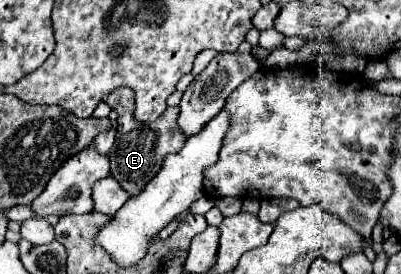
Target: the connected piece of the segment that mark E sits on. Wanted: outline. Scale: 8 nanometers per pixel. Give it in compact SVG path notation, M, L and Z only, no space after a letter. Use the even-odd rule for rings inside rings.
M117 88L117 92L113 92L111 96L105 96L103 102L115 108L119 114L115 146L109 152L111 176L129 192L129 196L137 196L147 186L147 180L151 180L159 172L165 156L179 152L179 148L183 148L185 144L185 136L179 132L179 126L177 126L179 108L167 106L163 116L159 116L159 120L153 120L149 124L137 124L137 120L133 118L134 93L130 88ZM129 132L137 132L137 134L129 134Z

